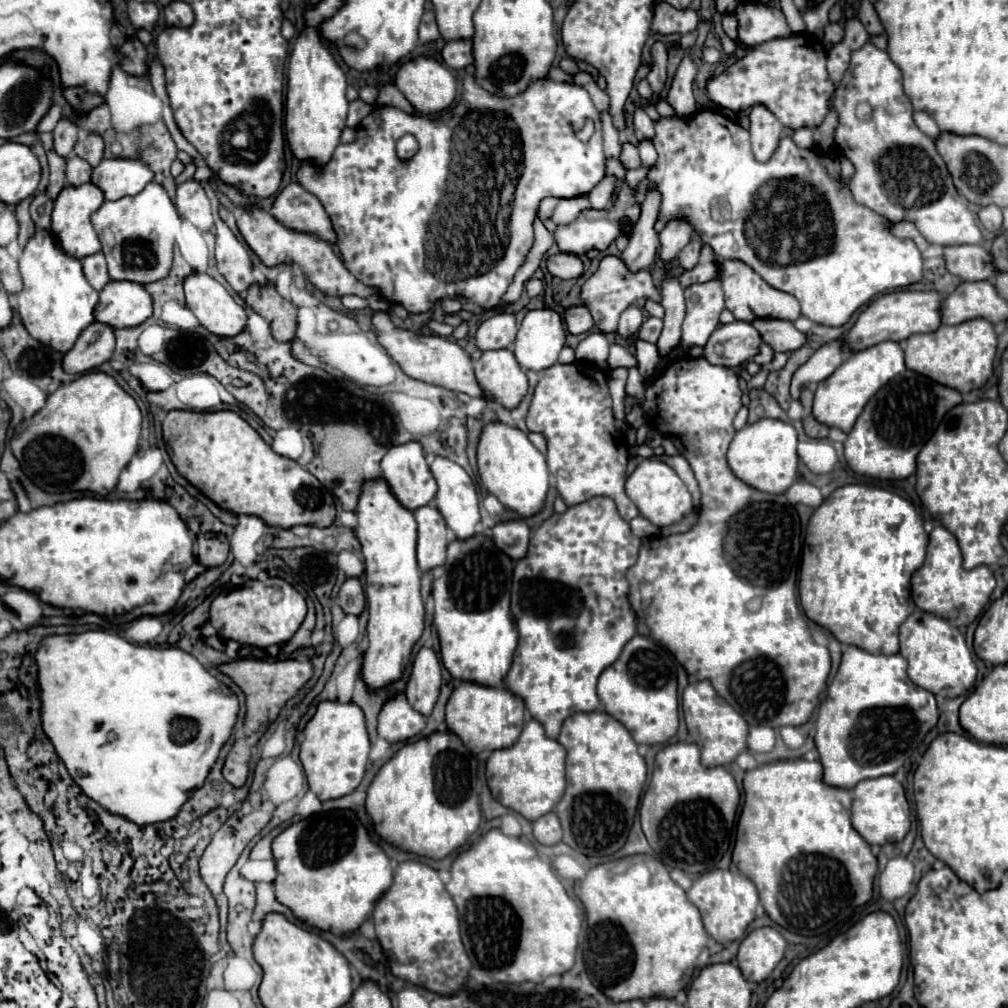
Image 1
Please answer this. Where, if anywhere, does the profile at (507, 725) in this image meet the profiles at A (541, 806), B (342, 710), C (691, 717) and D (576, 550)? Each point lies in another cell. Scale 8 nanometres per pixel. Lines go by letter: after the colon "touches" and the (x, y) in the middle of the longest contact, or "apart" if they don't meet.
A: touches (514, 742)
B: apart
C: apart
D: touches (519, 696)

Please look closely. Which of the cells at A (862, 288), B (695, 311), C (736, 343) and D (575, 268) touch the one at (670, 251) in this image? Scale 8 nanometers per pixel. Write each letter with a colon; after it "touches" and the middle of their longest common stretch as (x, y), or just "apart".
A: touches (681, 217)
B: apart
C: apart
D: apart

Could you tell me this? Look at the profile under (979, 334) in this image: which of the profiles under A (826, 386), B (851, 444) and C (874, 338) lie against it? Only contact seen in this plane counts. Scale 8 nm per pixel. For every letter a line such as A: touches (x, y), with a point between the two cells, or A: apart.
A: touches (903, 357)
B: touches (934, 380)
C: touches (922, 332)

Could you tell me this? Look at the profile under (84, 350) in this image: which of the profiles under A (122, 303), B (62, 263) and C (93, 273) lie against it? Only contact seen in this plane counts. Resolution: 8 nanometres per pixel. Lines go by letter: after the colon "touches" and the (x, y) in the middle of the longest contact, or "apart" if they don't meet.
A: touches (105, 323)
B: touches (78, 336)
C: apart

